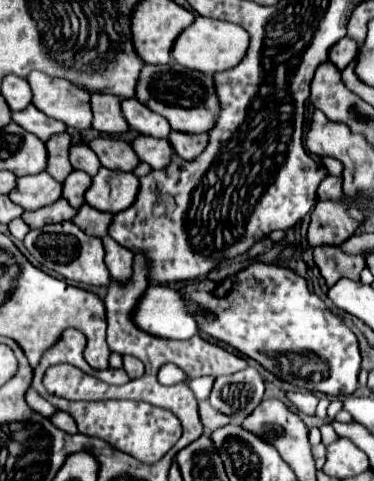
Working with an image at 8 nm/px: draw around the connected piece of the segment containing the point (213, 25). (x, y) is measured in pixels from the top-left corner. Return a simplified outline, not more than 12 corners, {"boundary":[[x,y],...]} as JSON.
{"boundary":[[215,18],[195,20],[171,58],[213,74],[243,58],[249,34]]}

